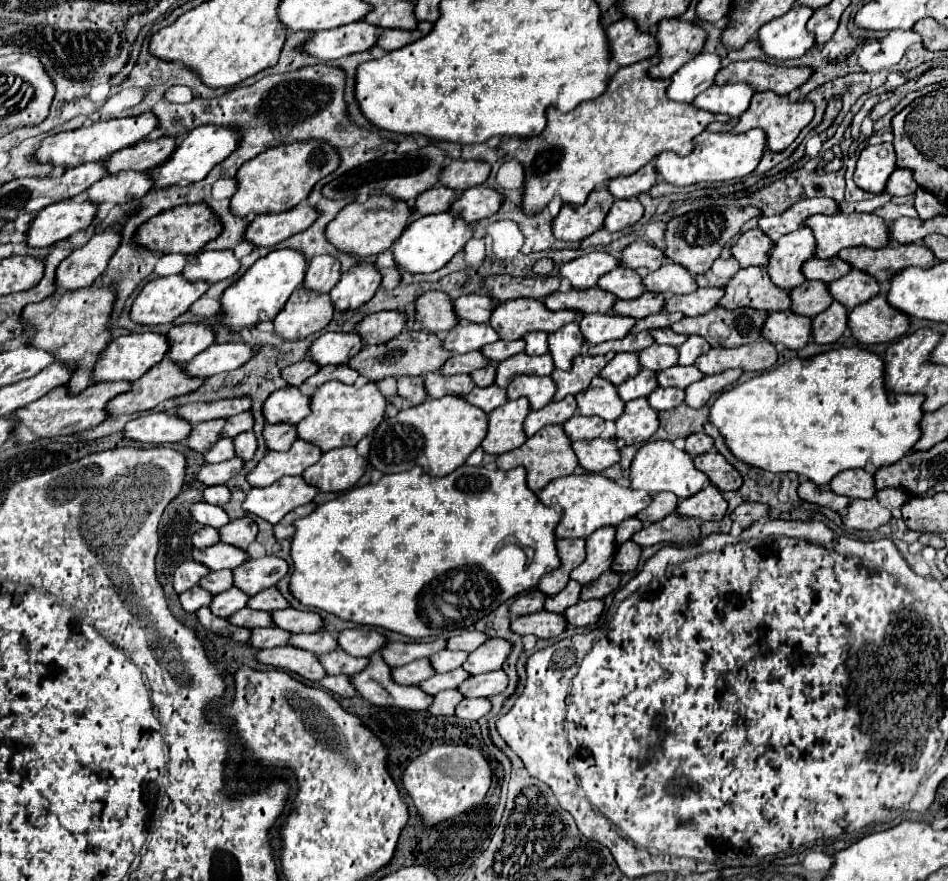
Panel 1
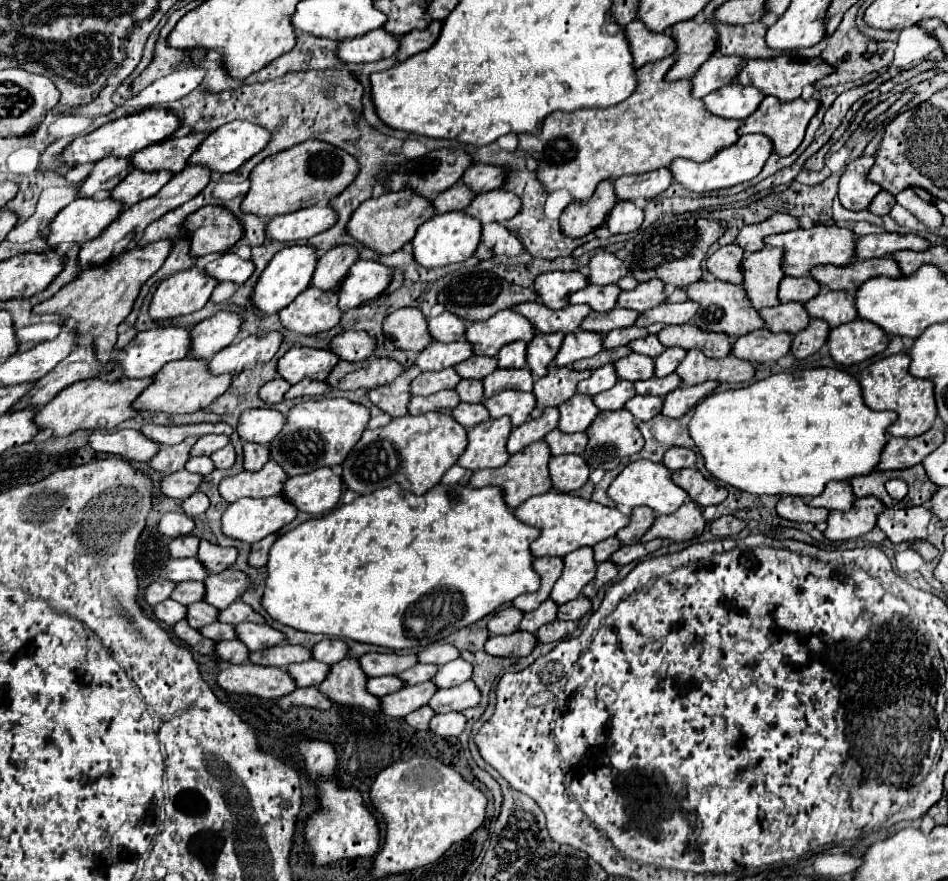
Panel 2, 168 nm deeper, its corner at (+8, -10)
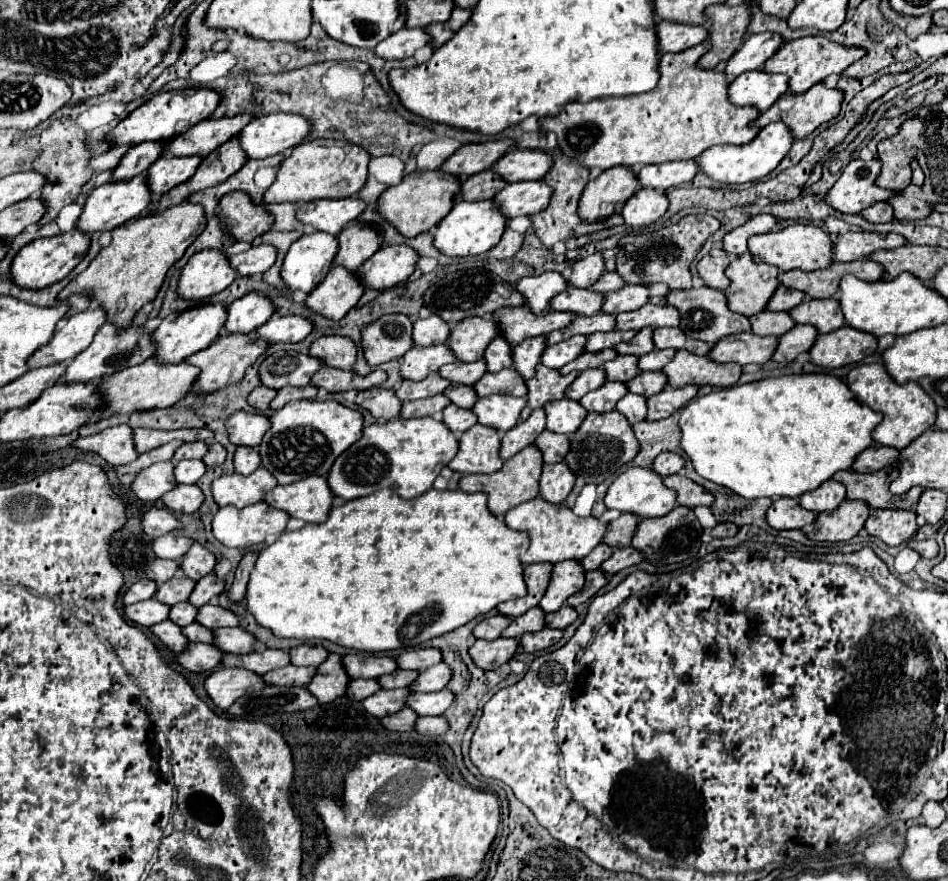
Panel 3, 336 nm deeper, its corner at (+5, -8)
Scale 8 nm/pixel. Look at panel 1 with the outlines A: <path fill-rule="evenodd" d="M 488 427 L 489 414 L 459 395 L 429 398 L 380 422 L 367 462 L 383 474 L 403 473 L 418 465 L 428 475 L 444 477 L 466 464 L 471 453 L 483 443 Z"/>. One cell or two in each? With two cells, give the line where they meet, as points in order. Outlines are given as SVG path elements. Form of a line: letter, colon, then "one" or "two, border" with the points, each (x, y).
A: one

